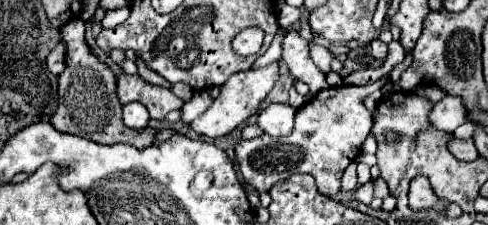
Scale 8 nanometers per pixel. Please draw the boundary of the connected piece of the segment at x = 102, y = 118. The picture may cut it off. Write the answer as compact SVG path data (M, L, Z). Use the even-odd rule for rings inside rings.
M74 18L74 22L66 22L62 26L62 42L66 44L66 68L58 76L58 108L50 116L50 122L56 130L82 136L94 140L98 144L116 144L124 142L136 148L146 148L152 144L156 130L144 128L142 132L130 130L122 122L122 106L116 96L116 76L114 72L102 64L88 48L84 40L86 22Z

